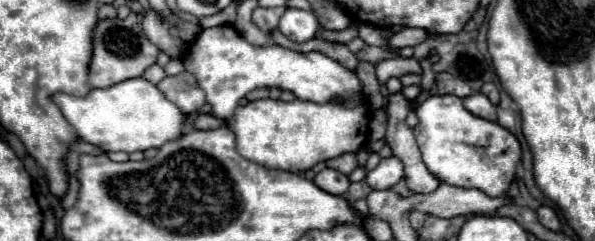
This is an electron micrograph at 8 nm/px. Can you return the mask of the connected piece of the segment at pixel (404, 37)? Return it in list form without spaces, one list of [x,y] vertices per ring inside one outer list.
[[[403,28],[401,32],[393,34],[387,44],[391,48],[405,48],[405,46],[417,46],[427,38],[429,38],[429,32],[425,32],[423,28]]]

